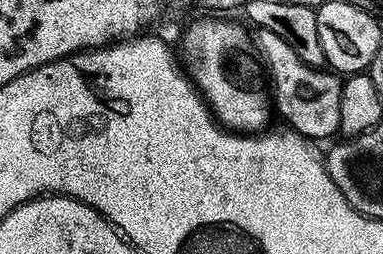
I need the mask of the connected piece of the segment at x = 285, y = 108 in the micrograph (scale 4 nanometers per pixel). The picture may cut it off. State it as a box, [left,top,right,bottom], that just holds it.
[270,43,343,139]

